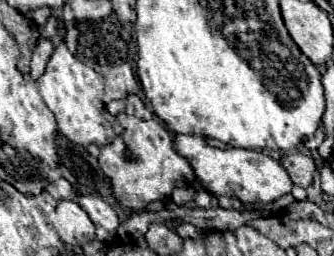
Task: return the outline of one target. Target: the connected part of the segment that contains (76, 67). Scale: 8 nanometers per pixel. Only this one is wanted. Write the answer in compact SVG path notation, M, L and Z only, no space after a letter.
M63 41L55 47L45 73L37 79L37 87L39 87L39 93L45 101L45 105L53 111L53 115L57 119L59 133L65 135L71 143L83 145L83 147L89 143L95 143L95 145L103 147L113 141L115 131L113 131L111 123L105 119L105 105L101 101L103 77L97 71L93 71L91 67L83 65L77 57L73 57Z

